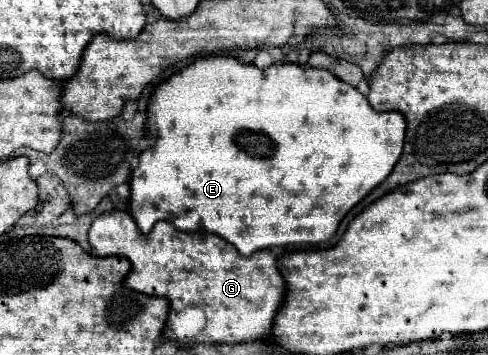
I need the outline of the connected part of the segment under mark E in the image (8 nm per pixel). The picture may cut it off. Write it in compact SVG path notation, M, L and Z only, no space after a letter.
M207 56L197 58L193 64L183 68L181 72L175 72L171 78L155 86L149 106L147 106L147 120L145 130L153 138L153 146L145 148L139 154L139 166L131 174L131 216L135 218L137 210L137 226L143 234L147 234L157 220L169 220L173 222L179 231L192 232L192 223L199 224L205 232L217 234L231 242L239 254L251 256L257 250L273 248L273 246L289 246L289 244L319 244L329 240L335 232L343 216L361 202L373 188L377 188L395 168L395 164L401 158L403 152L403 140L405 140L405 118L399 112L377 112L369 106L367 98L351 84L345 84L343 80L335 78L327 70L301 66L293 62L283 64L271 64L269 68L261 70L255 64L243 64L237 58L231 56Z

